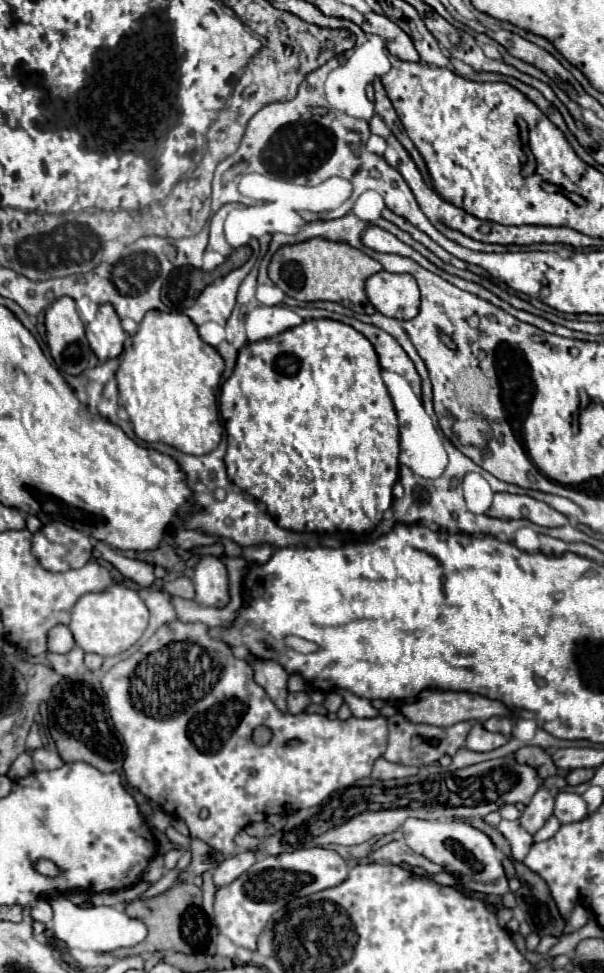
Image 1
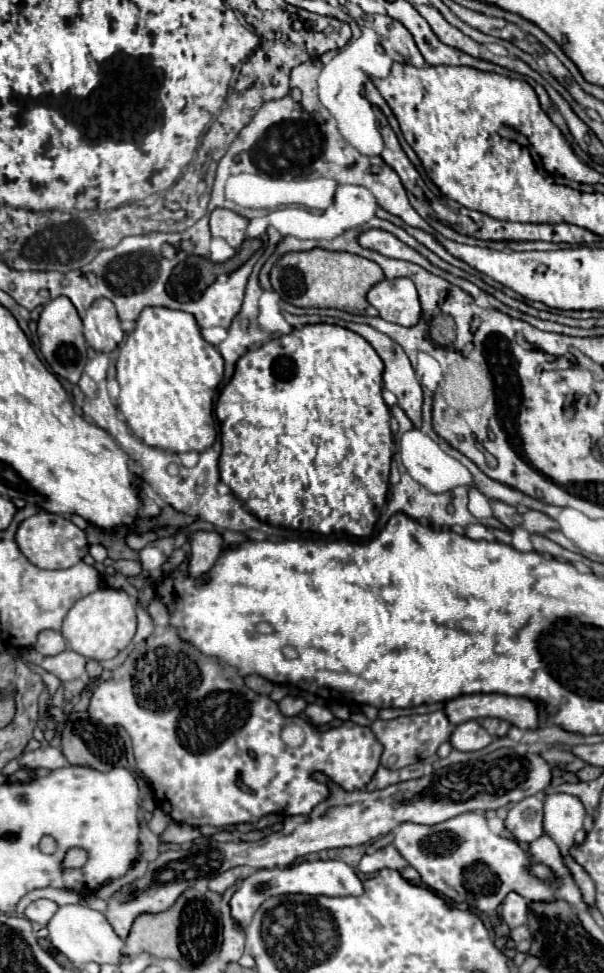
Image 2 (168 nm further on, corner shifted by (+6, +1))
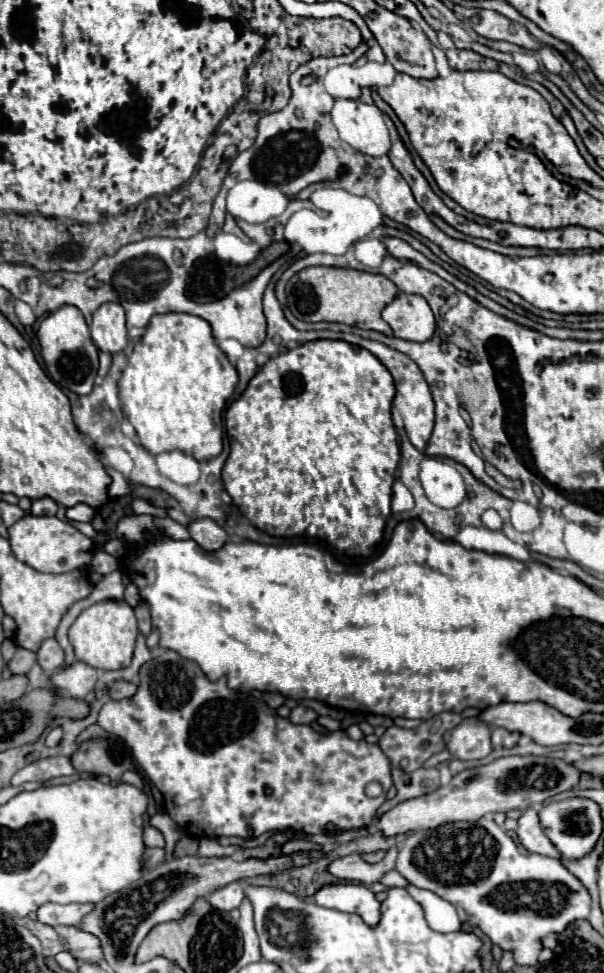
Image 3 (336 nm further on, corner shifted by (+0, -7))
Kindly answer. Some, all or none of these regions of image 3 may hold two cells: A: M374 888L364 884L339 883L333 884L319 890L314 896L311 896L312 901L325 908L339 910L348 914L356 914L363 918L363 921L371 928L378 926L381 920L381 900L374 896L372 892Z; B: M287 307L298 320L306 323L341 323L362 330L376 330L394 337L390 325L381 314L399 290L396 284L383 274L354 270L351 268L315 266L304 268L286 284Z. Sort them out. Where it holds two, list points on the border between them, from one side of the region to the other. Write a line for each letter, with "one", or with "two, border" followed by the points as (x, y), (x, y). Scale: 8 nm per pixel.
A: one
B: one

